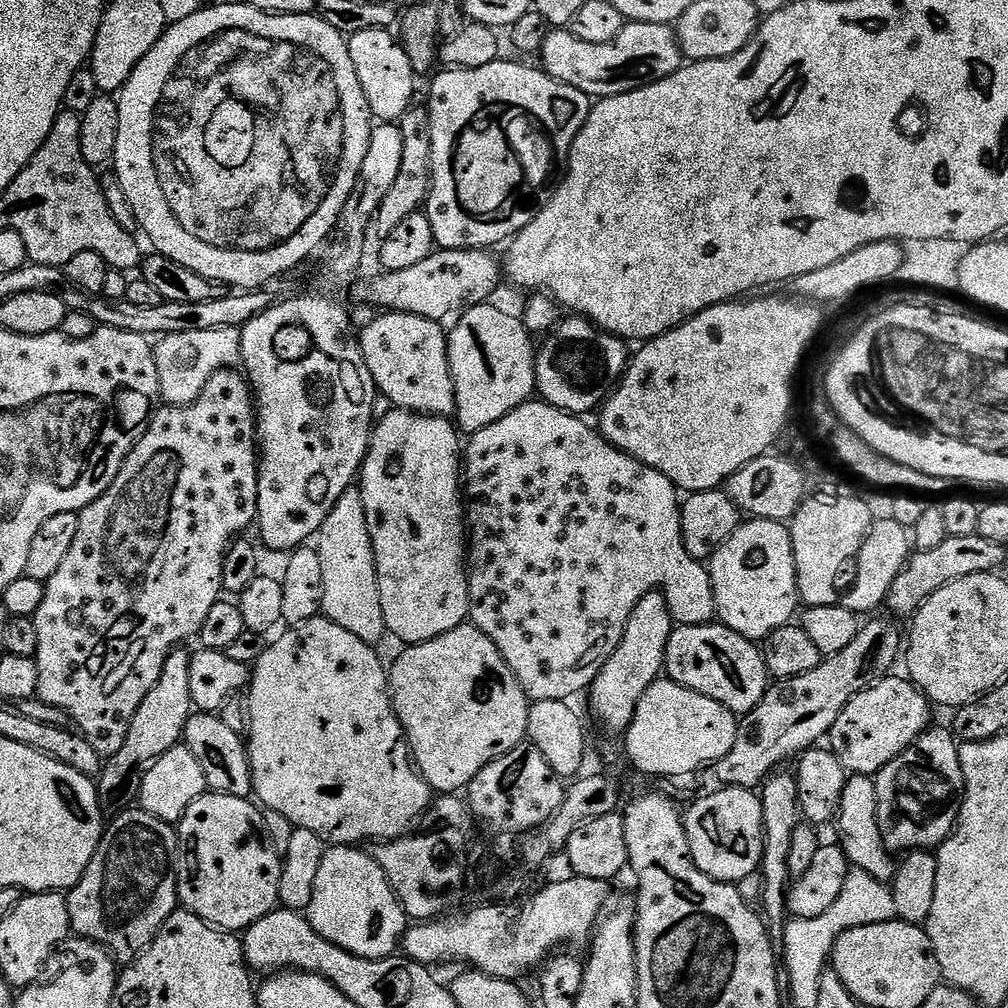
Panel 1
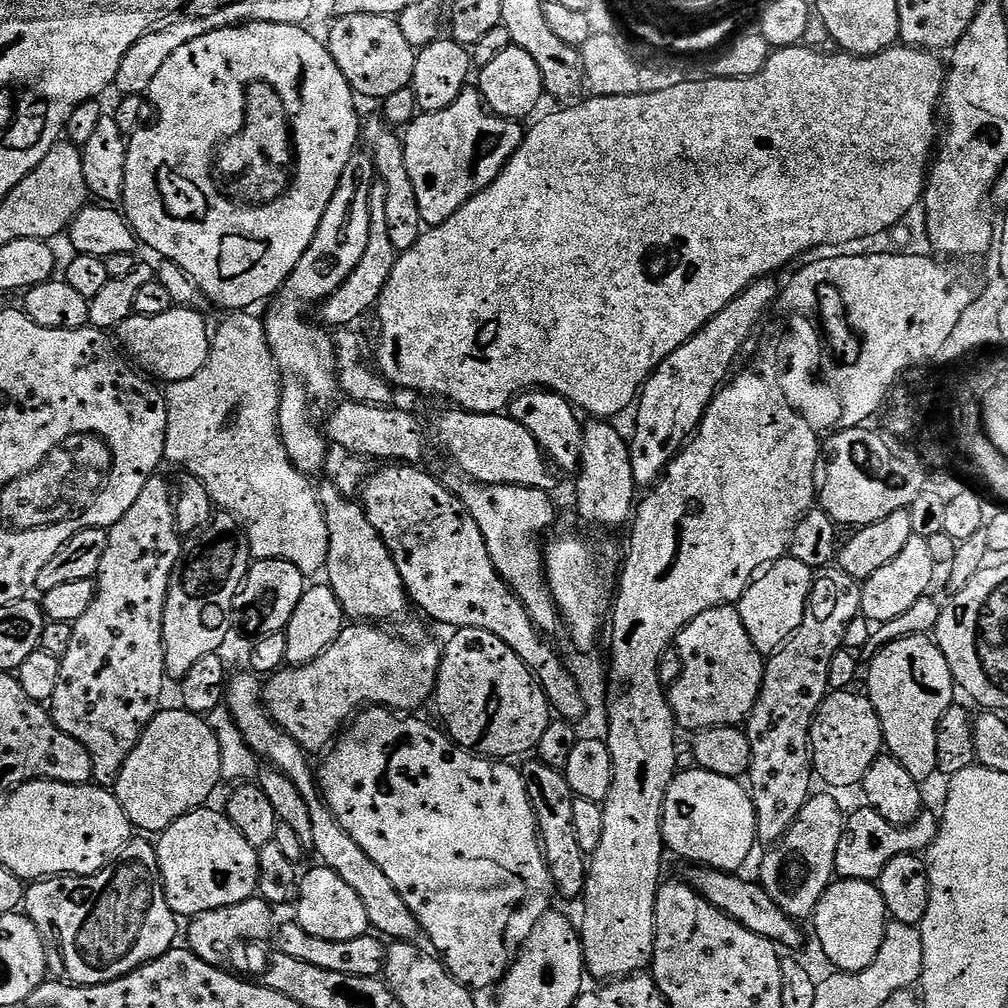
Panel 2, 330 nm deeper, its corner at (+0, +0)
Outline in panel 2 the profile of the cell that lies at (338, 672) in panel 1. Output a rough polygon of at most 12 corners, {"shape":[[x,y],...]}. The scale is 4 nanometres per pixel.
{"shape":[[368,706],[318,768],[458,982],[553,887],[524,773]]}

